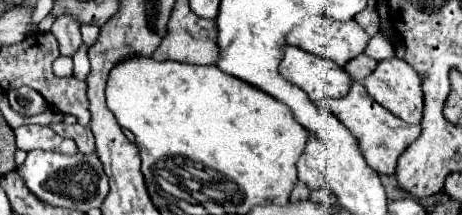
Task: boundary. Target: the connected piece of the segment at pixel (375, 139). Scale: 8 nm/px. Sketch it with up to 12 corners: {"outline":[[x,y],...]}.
{"outline":[[355,82],[325,100],[367,164],[395,176],[421,126],[401,122]]}

